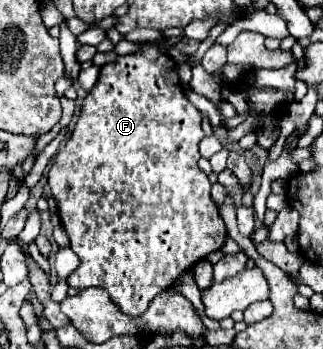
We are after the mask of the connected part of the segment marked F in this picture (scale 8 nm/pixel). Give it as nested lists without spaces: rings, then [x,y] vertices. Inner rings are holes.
[[[144,45],[138,53],[130,53],[124,57],[118,57],[116,63],[106,63],[100,69],[100,79],[96,83],[96,87],[88,93],[88,97],[84,99],[80,117],[74,125],[74,131],[70,135],[70,139],[64,143],[64,147],[58,151],[58,155],[54,157],[54,163],[50,165],[48,171],[48,185],[52,189],[52,197],[56,199],[58,205],[58,217],[62,227],[66,229],[66,235],[70,239],[70,249],[78,255],[80,265],[74,273],[68,275],[66,283],[70,287],[76,289],[86,289],[86,287],[104,287],[112,301],[128,315],[140,315],[146,311],[148,303],[162,291],[166,289],[174,279],[178,279],[184,271],[192,269],[198,261],[206,259],[210,253],[218,251],[224,241],[226,241],[226,227],[224,221],[218,213],[216,203],[210,197],[210,181],[206,177],[206,173],[200,171],[198,167],[198,159],[200,159],[200,141],[204,139],[204,131],[200,127],[202,123],[202,115],[200,111],[186,99],[186,93],[182,89],[182,83],[178,79],[176,73],[176,63],[172,61],[170,55],[162,53],[160,49],[152,47],[152,45]]]

